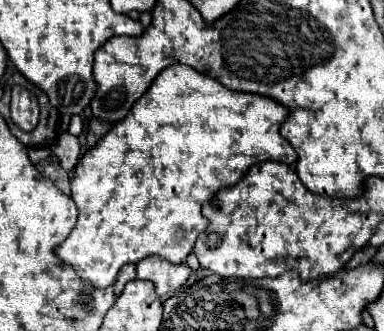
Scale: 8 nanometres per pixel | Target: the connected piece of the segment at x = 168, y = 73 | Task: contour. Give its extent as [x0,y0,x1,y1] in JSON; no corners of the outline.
[57,64,297,288]

